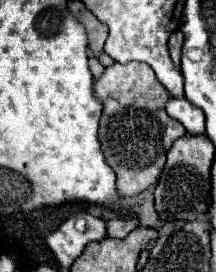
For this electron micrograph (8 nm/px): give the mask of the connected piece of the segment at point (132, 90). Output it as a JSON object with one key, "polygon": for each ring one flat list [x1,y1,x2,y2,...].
{"polygon":[[116,62,108,66,94,82,94,92,104,104,100,118,100,142,106,162,116,172,118,192,122,196,136,196,156,184,166,164,166,152,174,140,186,134,186,130,166,114,166,102,172,96,158,82,154,70,144,62]]}

